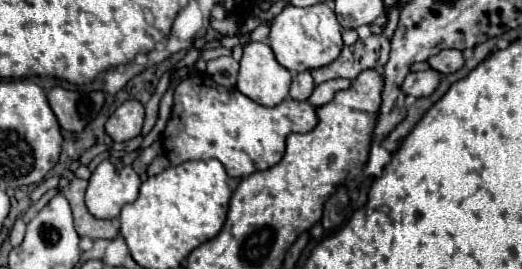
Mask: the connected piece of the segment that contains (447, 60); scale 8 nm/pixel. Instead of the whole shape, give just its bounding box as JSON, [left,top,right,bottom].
[429,50,463,74]

